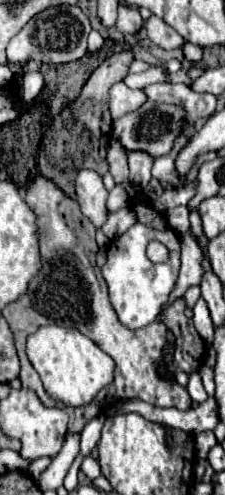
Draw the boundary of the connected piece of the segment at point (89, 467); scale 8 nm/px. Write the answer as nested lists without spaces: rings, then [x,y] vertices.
[[[84,457],[82,465],[80,465],[80,471],[82,471],[88,479],[96,479],[96,477],[100,477],[100,475],[102,475],[100,465],[98,465],[98,461],[96,461],[94,457]]]

